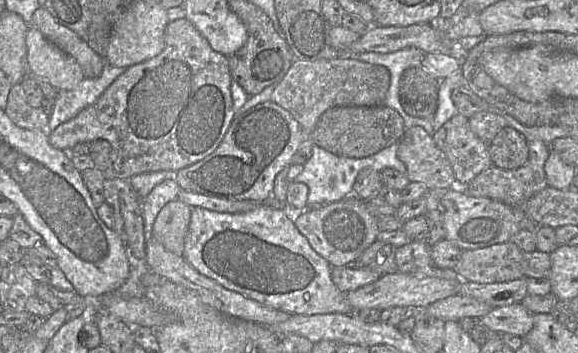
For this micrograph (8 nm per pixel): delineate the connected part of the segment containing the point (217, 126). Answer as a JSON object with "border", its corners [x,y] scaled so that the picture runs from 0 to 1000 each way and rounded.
{"border":[[[322,51],[292,62],[285,82],[285,133],[282,144],[249,176],[221,190],[216,204],[206,212],[194,238],[175,266],[175,272],[157,297],[144,309],[125,337],[104,351],[85,380],[85,405],[97,422],[119,433],[119,425],[140,402],[161,402],[163,397],[185,397],[192,411],[192,436],[187,450],[187,470],[176,482],[180,504],[194,510],[221,510],[228,499],[254,487],[272,484],[308,484],[329,470],[362,436],[365,436],[381,408],[389,385],[401,340],[407,331],[403,286],[400,275],[400,204],[396,193],[394,161],[370,144],[360,116],[344,93],[344,88]]]}

